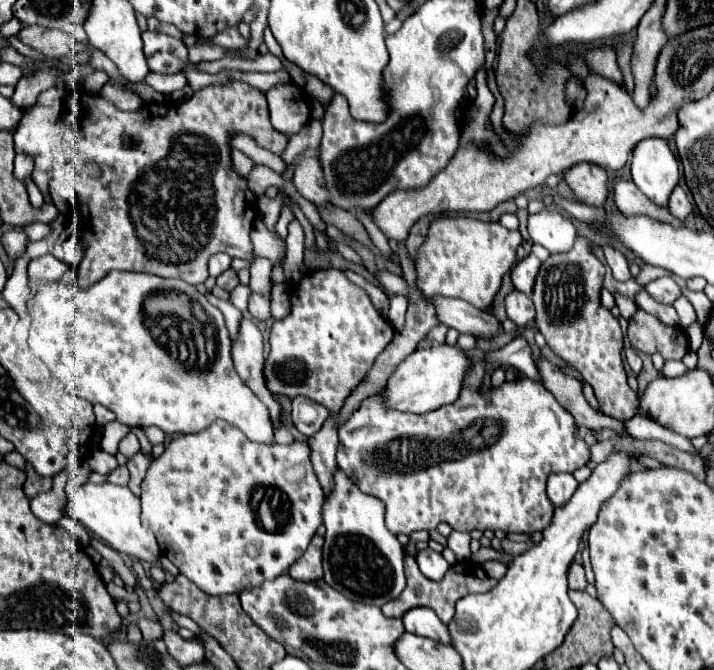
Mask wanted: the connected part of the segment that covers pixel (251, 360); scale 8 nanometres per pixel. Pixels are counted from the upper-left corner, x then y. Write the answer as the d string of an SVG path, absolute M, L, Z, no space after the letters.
M241 319L237 337L233 339L231 355L233 355L233 363L235 363L235 369L241 375L241 379L267 405L273 423L277 423L281 407L275 401L275 395L269 395L269 389L265 387L265 381L261 379L263 339L251 319Z

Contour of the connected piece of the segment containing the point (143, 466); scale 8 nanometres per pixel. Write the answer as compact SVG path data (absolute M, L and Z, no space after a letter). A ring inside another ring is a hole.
M137 451L129 461L127 461L127 469L131 473L131 481L129 481L129 489L133 491L133 495L139 495L139 485L145 477L145 471L149 467L151 459L147 457L145 451Z

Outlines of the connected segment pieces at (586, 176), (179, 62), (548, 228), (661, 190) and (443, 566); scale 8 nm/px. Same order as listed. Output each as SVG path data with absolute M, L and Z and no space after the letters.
M577 163L563 173L563 181L575 191L577 199L587 205L603 207L611 193L607 171L593 163Z
M145 31L143 33L143 51L149 63L149 69L155 73L177 73L183 67L189 65L187 59L187 47L181 39L175 39L171 35L159 33L159 31Z
M539 211L529 215L527 231L533 243L543 245L549 253L569 251L577 235L571 219L559 211Z
M643 139L633 149L633 183L657 205L667 205L679 181L679 163L665 139Z
M429 547L419 551L415 559L417 559L421 573L425 573L425 577L431 579L431 581L441 581L443 575L447 573L447 569L449 569L449 563L443 559L443 555L429 549Z

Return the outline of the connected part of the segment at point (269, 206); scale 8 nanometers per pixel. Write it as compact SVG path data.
M277 195L275 199L261 197L261 199L259 199L259 211L263 213L263 223L267 225L267 229L269 229L273 235L277 235L277 233L275 233L275 223L277 223L279 211L281 211L281 197L279 197L279 195Z

